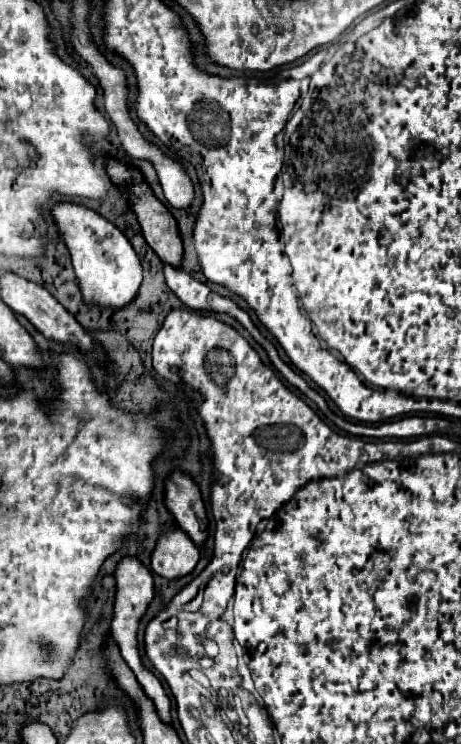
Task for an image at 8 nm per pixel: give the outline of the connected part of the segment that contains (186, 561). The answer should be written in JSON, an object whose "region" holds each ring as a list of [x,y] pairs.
{"region":[[[183,530],[165,532],[151,556],[151,568],[167,580],[177,580],[195,570],[199,562],[199,548]]]}

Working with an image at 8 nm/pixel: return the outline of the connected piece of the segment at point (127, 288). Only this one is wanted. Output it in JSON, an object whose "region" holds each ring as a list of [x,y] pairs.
{"region":[[[59,202],[51,208],[51,216],[57,224],[59,236],[63,238],[63,242],[71,252],[83,300],[87,304],[115,306],[115,308],[129,304],[137,296],[137,290],[141,286],[141,262],[127,236],[105,216],[83,204]]]}

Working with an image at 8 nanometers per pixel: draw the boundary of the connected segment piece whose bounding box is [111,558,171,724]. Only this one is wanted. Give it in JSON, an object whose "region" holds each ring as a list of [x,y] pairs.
{"region":[[[125,558],[121,560],[121,564],[115,570],[115,580],[117,580],[117,596],[115,596],[115,614],[113,614],[113,624],[111,624],[111,632],[113,632],[113,640],[117,642],[123,660],[127,662],[127,666],[133,670],[137,682],[141,684],[145,696],[149,696],[155,704],[155,710],[161,718],[161,722],[171,724],[171,700],[161,684],[161,680],[149,670],[145,668],[141,654],[139,654],[139,642],[137,642],[137,630],[139,630],[139,622],[143,618],[143,614],[147,612],[149,604],[155,598],[155,584],[153,584],[153,576],[151,572],[137,560],[137,558]]]}

